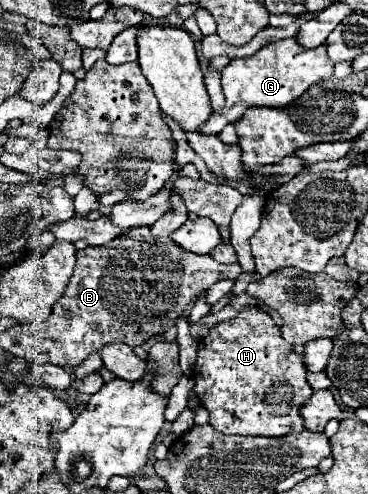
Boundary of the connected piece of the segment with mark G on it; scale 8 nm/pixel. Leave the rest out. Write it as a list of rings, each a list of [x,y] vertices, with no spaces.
[[[284,39],[262,47],[256,55],[232,59],[222,69],[222,87],[226,107],[212,113],[212,121],[204,125],[204,133],[220,133],[226,123],[236,123],[250,107],[276,107],[284,109],[302,97],[312,85],[332,77],[332,63],[326,59],[326,45],[316,49],[302,49],[296,39]]]

